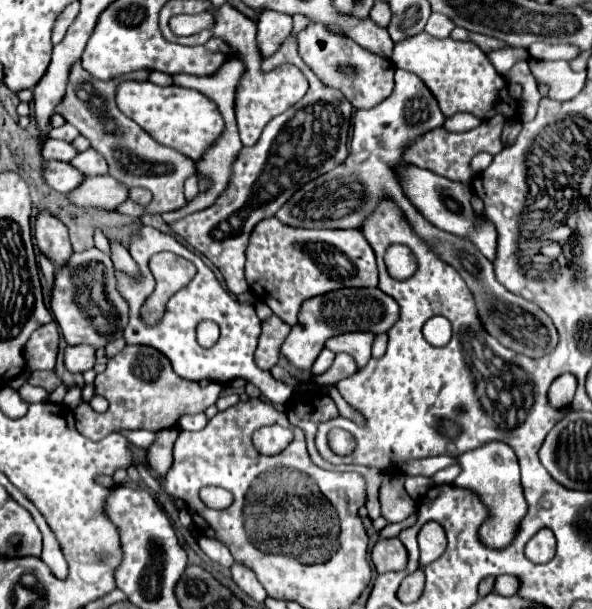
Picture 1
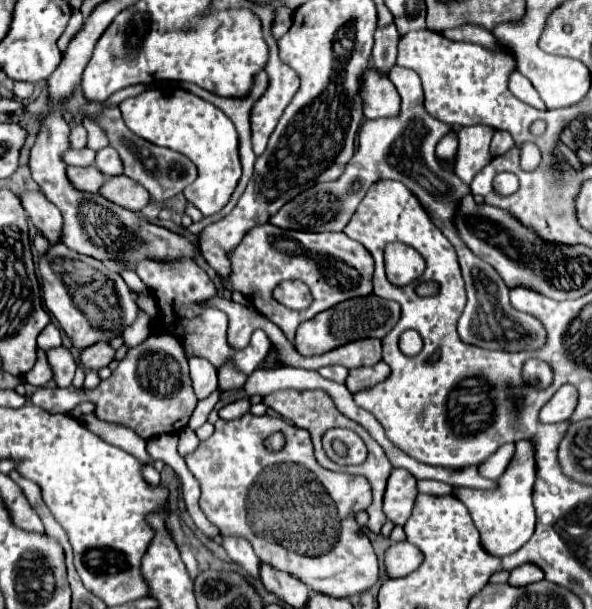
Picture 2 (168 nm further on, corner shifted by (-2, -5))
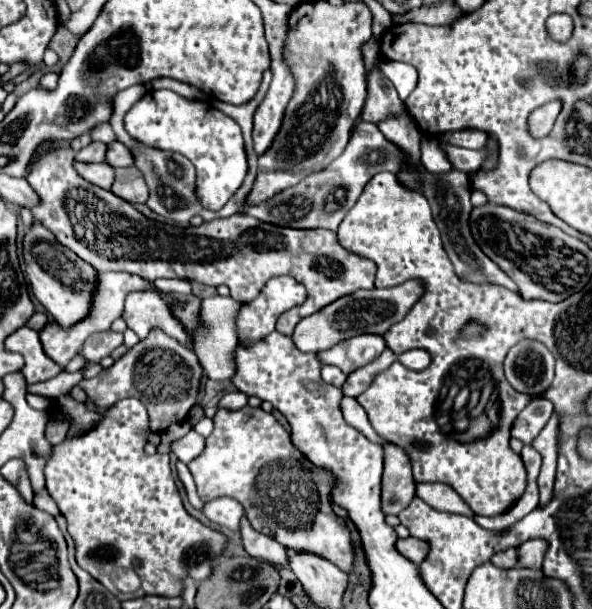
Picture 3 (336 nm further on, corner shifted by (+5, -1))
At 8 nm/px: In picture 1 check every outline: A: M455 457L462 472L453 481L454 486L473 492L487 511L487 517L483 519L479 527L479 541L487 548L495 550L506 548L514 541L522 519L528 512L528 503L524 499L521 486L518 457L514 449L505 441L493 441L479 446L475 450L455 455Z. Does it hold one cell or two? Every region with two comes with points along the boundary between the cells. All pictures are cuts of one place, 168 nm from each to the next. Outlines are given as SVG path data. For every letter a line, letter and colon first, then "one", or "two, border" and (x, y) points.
A: one

